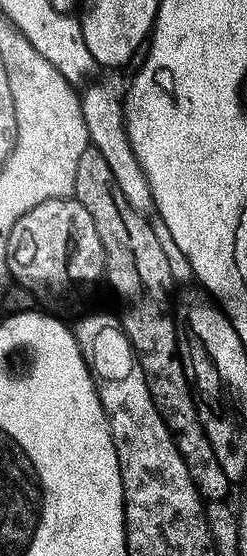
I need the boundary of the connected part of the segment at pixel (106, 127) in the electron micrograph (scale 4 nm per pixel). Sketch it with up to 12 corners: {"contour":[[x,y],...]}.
{"contour":[[102,84],[81,93],[90,143],[132,210],[154,207],[126,133],[124,104]]}

